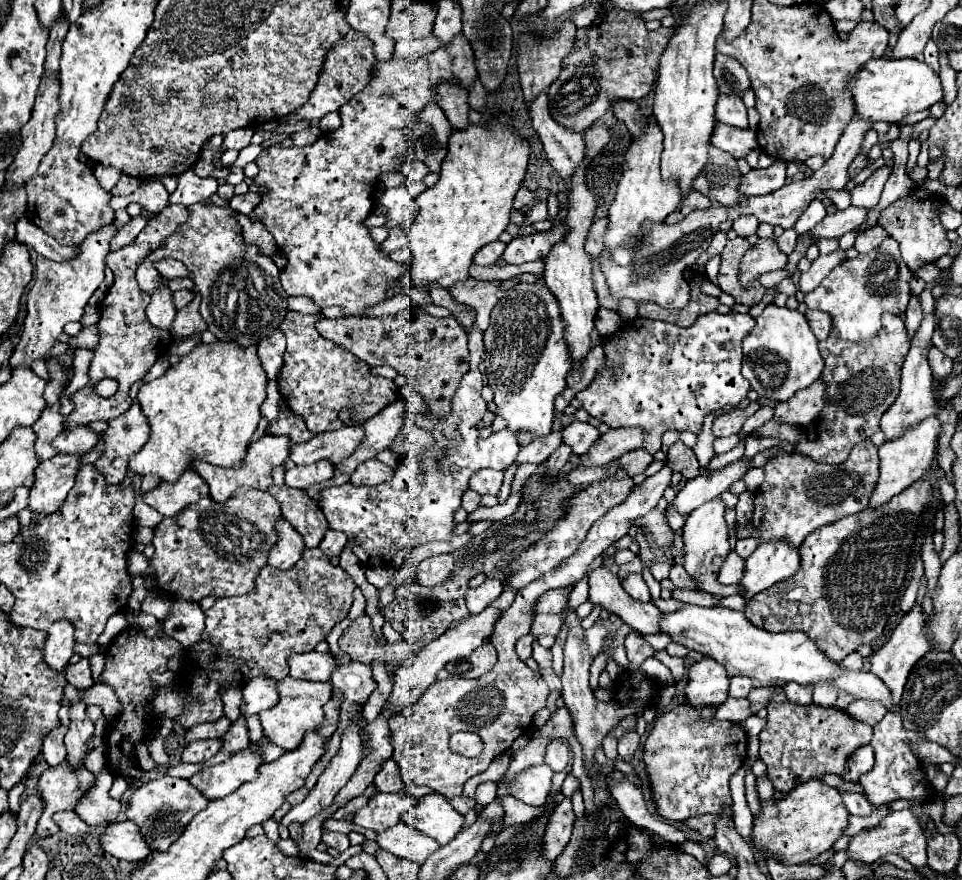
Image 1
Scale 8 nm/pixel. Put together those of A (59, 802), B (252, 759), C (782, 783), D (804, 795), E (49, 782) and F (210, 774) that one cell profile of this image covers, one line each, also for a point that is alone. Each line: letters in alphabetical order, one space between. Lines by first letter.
A E
B F
C
D

